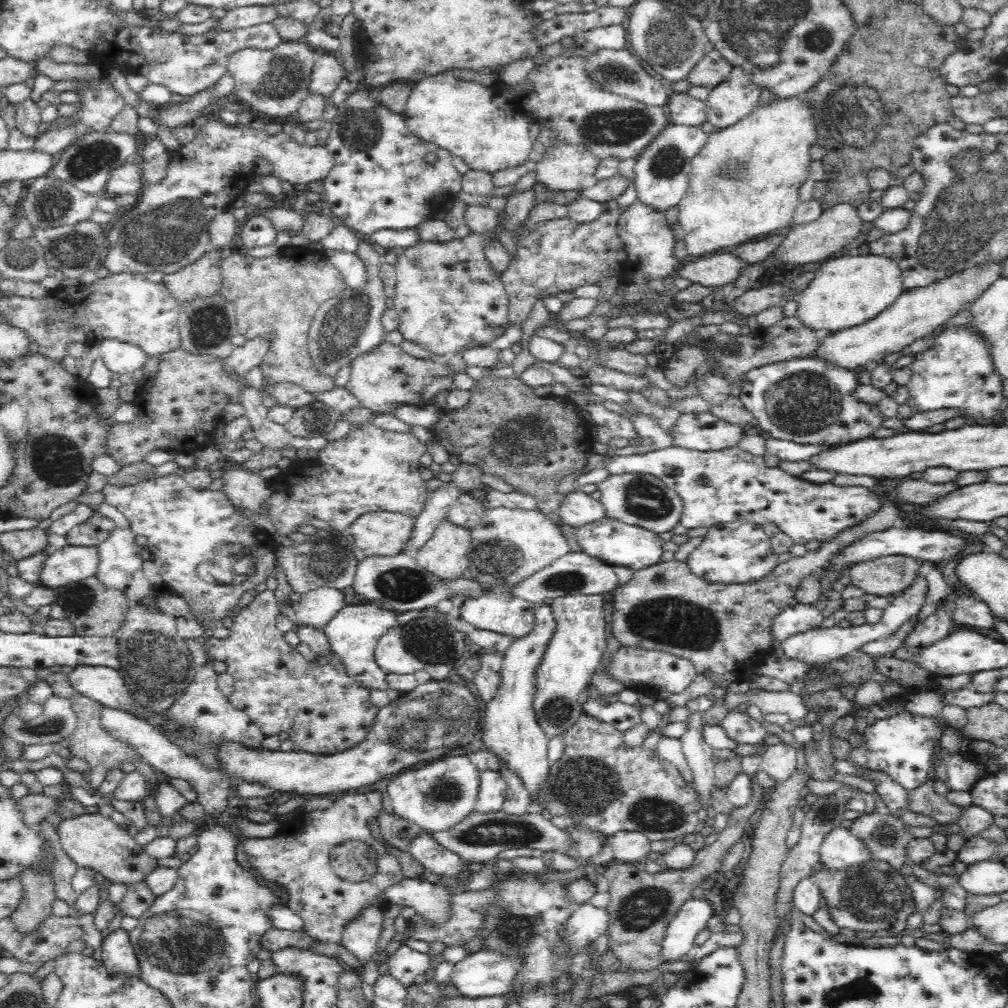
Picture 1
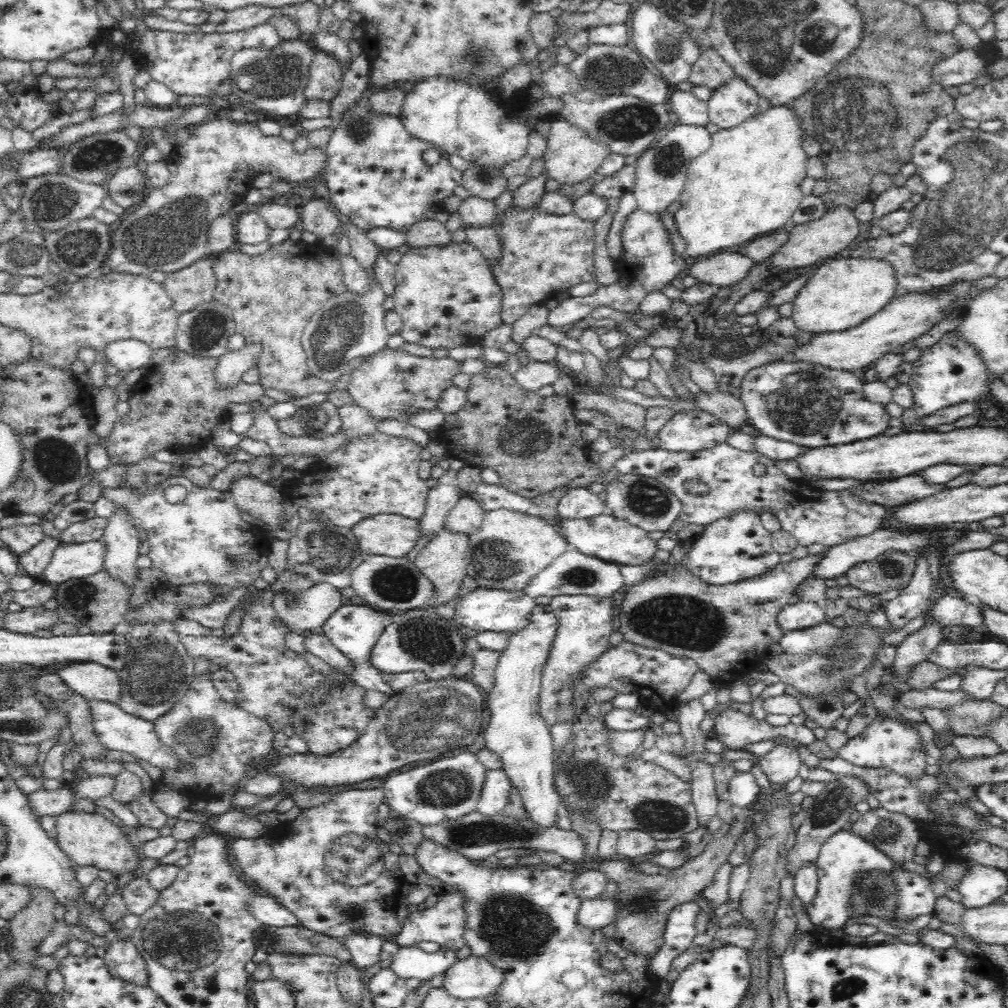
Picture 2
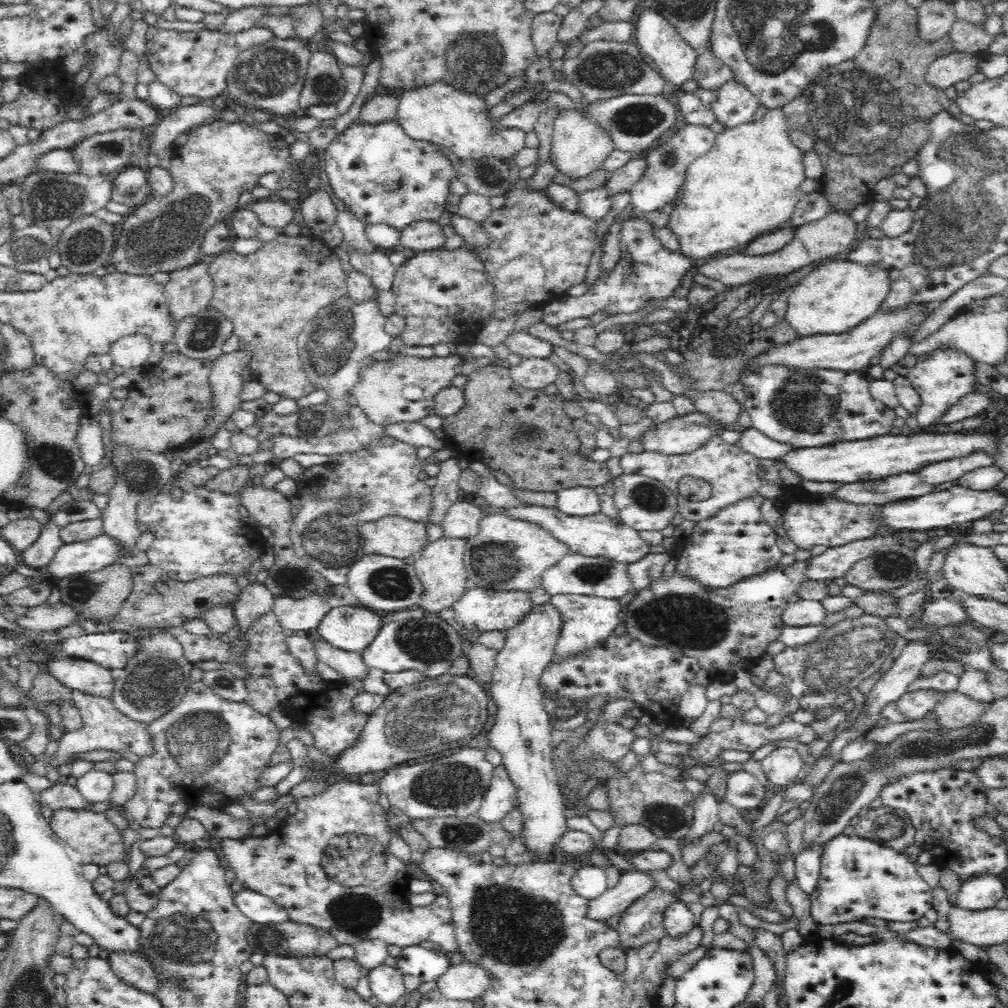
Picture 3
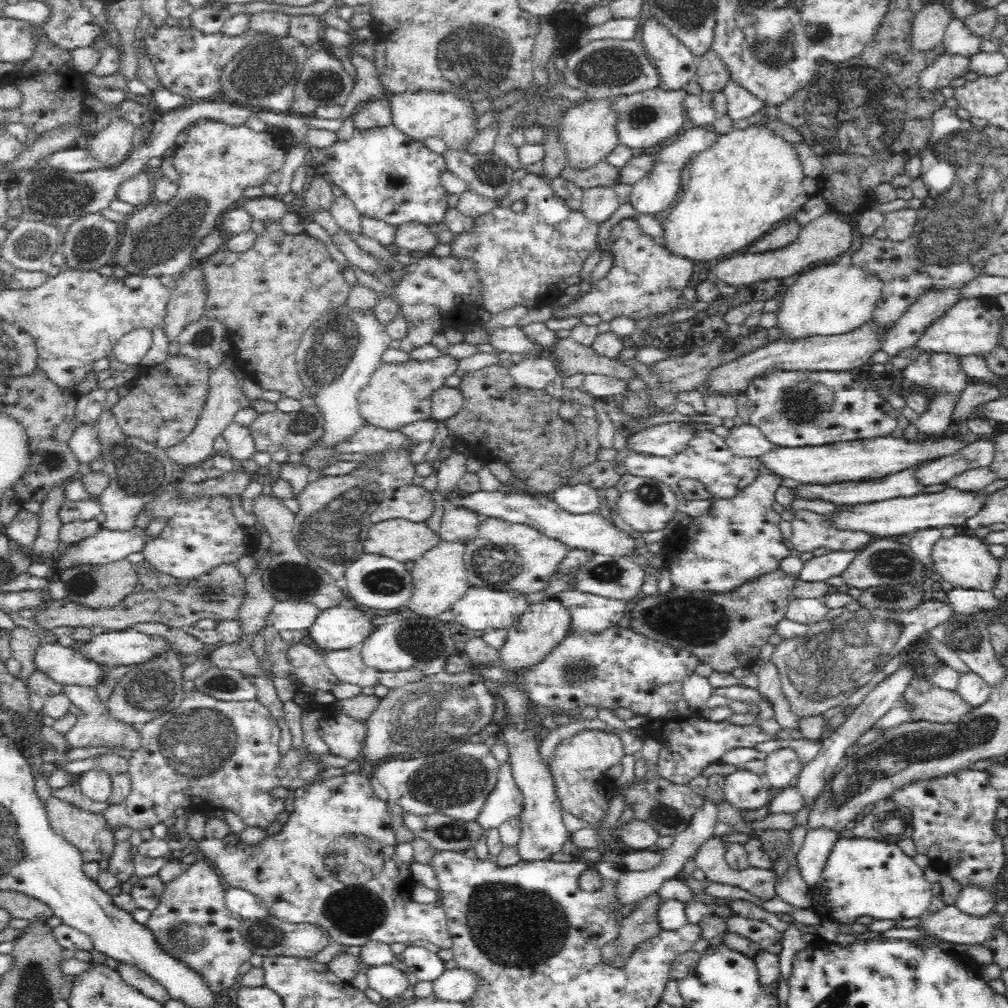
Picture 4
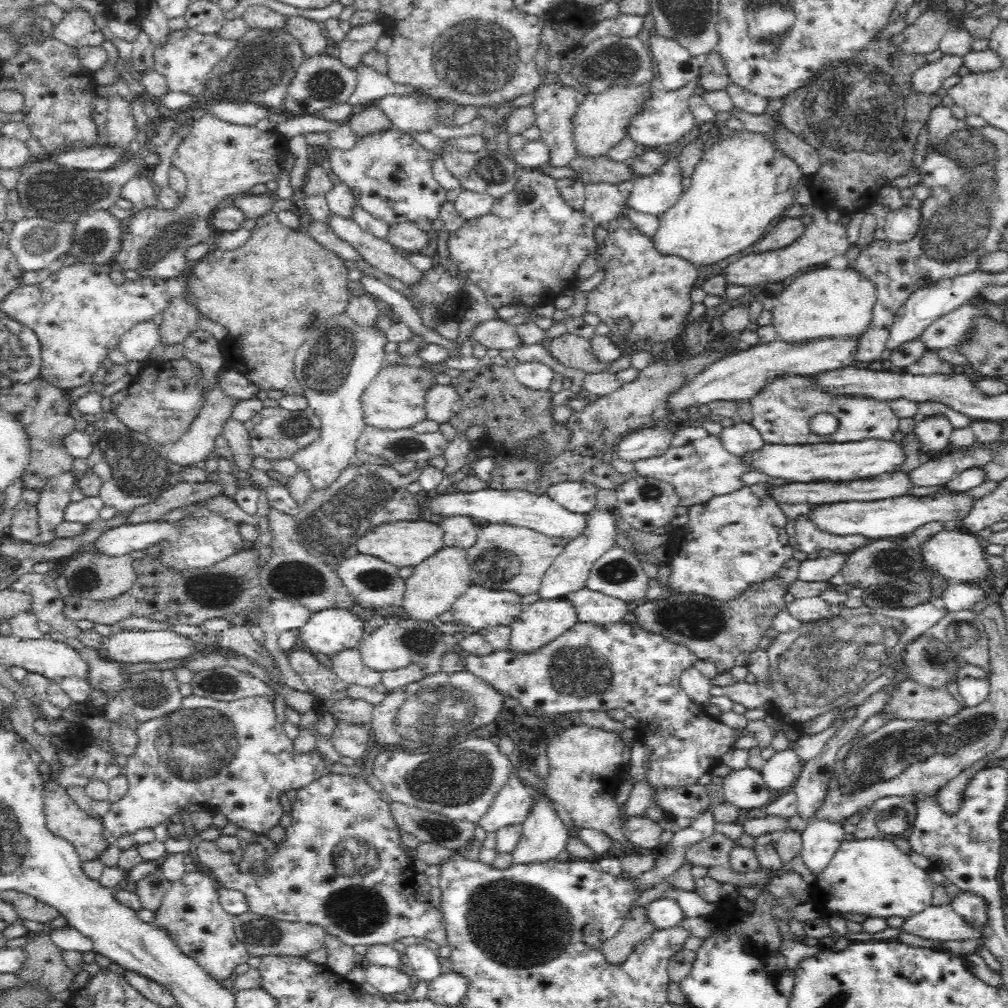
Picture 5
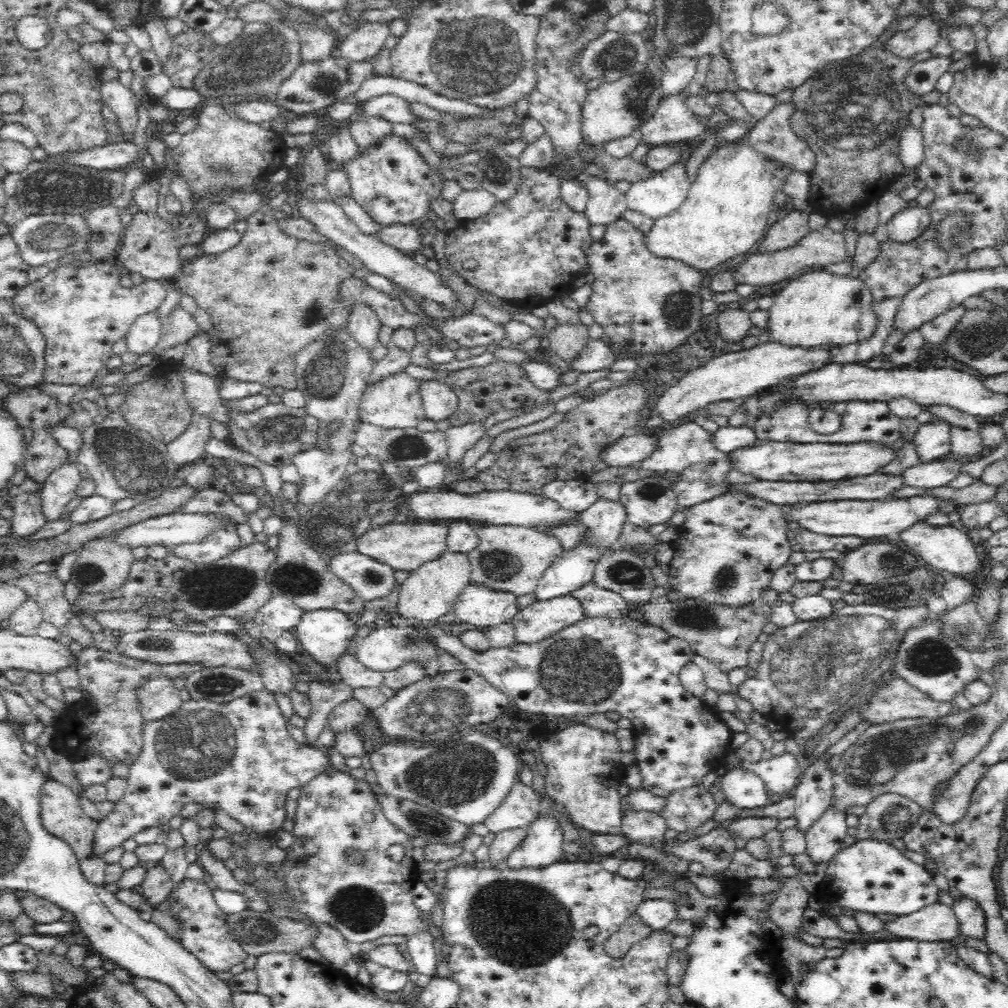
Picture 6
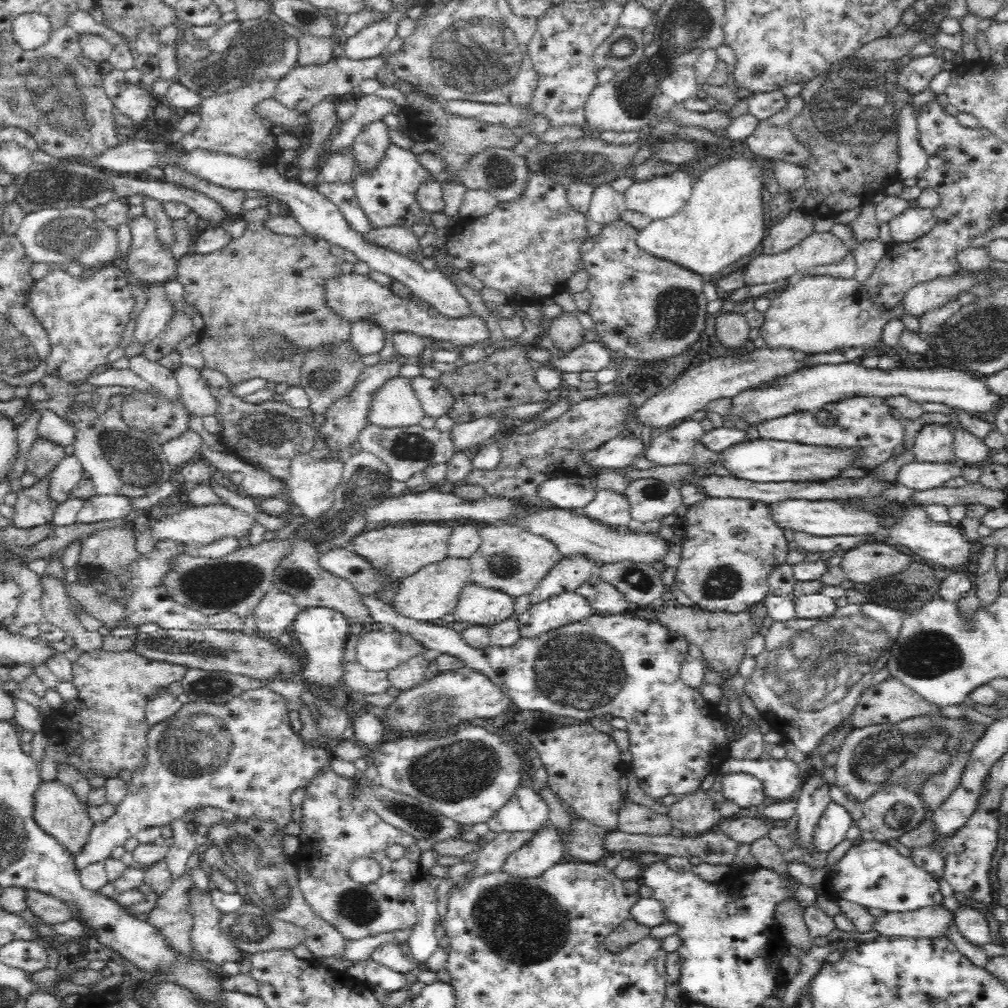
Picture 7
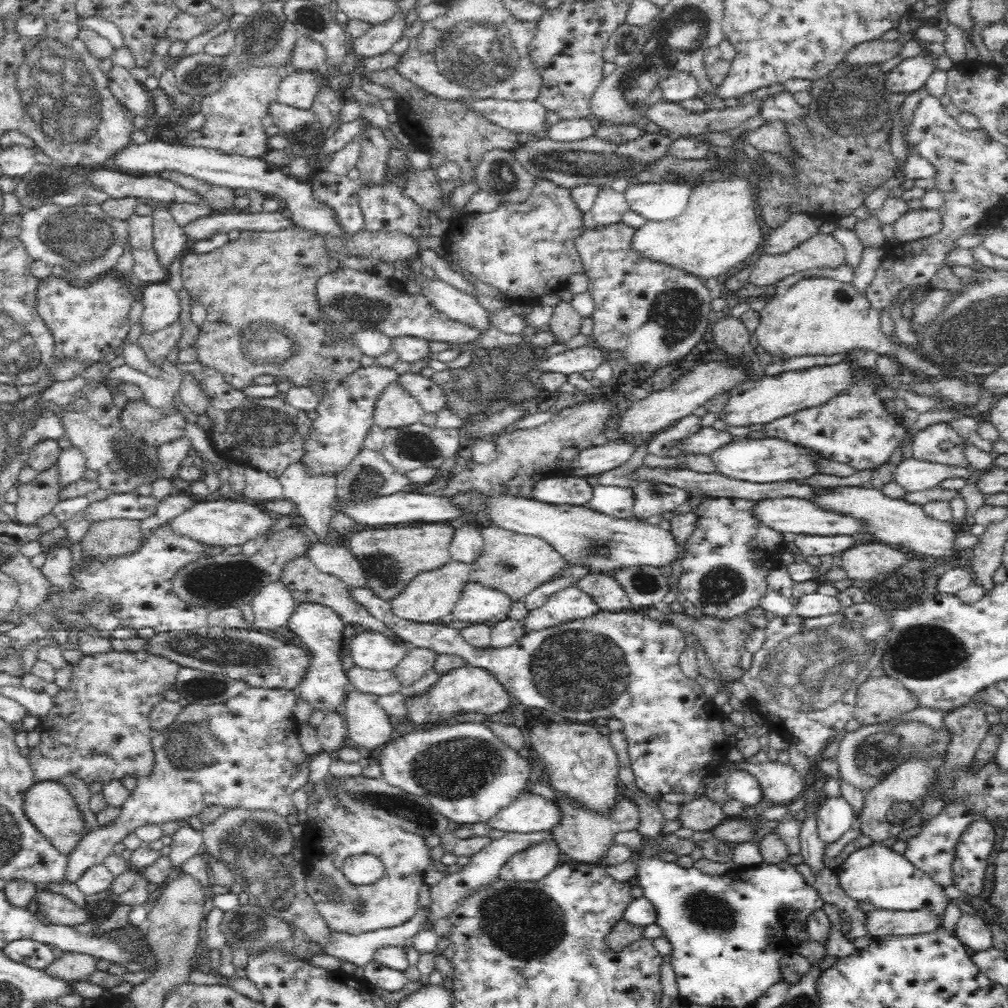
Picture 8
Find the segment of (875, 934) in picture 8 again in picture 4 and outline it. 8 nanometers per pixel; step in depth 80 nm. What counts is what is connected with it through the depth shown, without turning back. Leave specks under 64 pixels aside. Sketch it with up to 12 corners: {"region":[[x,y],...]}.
{"region":[[956,905],[921,917],[929,936],[960,945],[987,945],[1004,917],[979,917]]}

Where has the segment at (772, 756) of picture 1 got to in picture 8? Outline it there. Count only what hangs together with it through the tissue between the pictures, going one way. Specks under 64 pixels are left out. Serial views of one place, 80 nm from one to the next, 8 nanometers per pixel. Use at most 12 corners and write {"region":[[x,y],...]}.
{"region":[[779,761],[737,763],[756,777],[763,799],[788,805],[804,777]]}

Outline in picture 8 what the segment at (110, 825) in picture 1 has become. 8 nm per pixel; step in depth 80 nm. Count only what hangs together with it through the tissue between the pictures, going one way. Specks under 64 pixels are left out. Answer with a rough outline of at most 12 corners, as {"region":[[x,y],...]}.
{"region":[[59,781],[24,794],[23,812],[58,852],[86,835],[84,817]]}

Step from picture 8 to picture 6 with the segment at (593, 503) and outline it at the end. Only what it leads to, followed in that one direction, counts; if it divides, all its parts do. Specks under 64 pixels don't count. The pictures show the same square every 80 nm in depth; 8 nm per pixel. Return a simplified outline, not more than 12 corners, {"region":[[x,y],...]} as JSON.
{"region":[[620,501],[579,513],[584,543],[543,572],[536,600],[566,596],[593,579],[627,521]]}

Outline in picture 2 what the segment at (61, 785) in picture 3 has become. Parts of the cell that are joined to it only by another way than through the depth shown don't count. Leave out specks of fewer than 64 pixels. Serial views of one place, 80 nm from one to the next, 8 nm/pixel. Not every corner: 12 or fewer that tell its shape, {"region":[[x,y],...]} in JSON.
{"region":[[71,785],[27,795],[38,819],[70,811],[76,802]]}

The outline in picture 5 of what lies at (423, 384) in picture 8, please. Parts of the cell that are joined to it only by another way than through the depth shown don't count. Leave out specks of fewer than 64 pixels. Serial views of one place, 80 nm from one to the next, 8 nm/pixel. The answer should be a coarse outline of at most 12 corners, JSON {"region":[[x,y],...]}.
{"region":[[452,385],[426,392],[426,418],[444,424],[460,412],[462,397]]}

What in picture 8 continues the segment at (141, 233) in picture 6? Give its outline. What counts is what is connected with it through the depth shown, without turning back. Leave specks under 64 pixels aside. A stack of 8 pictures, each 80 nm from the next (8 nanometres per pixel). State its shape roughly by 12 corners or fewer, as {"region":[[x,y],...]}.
{"region":[[151,218],[128,219],[132,272],[138,286],[167,282],[158,261]]}

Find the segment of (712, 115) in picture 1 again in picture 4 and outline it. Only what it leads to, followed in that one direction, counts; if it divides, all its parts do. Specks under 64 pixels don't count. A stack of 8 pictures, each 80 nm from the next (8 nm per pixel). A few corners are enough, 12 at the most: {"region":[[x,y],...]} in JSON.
{"region":[[732,80],[721,92],[734,122],[756,114],[762,100]]}

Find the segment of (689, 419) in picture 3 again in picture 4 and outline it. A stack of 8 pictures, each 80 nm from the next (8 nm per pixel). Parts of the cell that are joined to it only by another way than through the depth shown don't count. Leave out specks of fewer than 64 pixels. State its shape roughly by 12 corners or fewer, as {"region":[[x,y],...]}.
{"region":[[673,421],[629,434],[634,454],[673,456],[683,452],[698,428]]}

